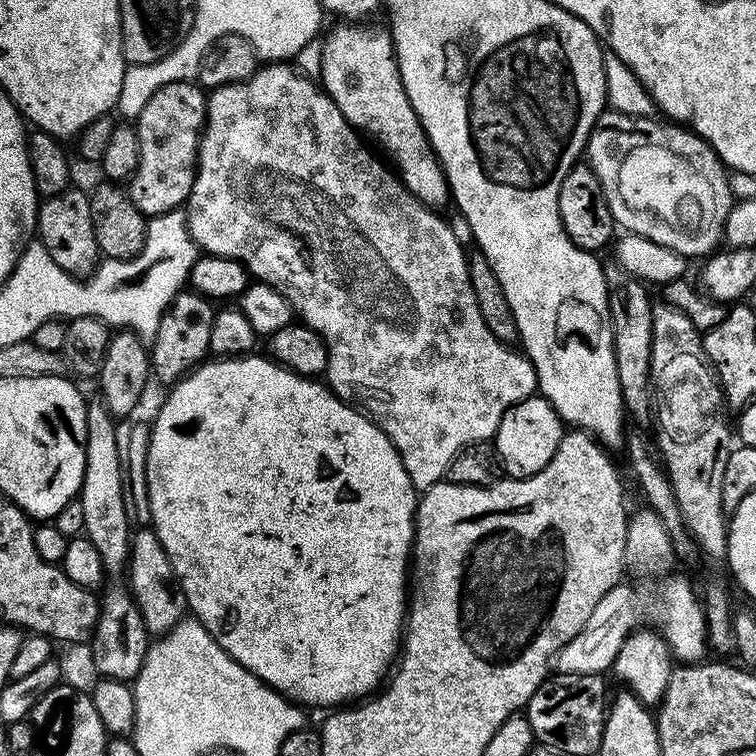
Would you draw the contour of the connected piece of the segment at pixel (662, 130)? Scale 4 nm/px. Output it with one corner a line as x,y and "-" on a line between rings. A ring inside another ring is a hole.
605,111
596,119
586,149
586,163
594,170
606,198
613,221
624,227
625,233
650,238
658,246
666,246
687,257
692,244
688,232
696,232
696,244
705,248
705,253
717,251
724,233
724,224
730,214
734,197
728,185
729,173
716,151
701,136
672,122
659,124
656,118
646,116
627,116
621,112
-
688,208
696,208
696,220
688,217

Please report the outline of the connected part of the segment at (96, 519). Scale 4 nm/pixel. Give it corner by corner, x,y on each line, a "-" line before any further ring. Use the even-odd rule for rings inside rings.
103,402
95,403
89,403
84,410
84,477
78,493
84,519
83,535
87,536
90,542
94,542
98,554
102,554
105,573
123,573
128,563
130,531
128,532
128,504
124,501
124,464
120,461
120,436
116,433
117,421
108,412
108,407

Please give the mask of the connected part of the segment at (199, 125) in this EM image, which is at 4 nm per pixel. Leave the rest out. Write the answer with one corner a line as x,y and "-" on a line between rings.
190,80
170,82
142,106
142,114
136,117
134,127
138,134
138,166
126,184
128,197
138,206
146,218
183,209
194,186
196,177
196,155
200,149
200,134
208,118
208,98
199,83

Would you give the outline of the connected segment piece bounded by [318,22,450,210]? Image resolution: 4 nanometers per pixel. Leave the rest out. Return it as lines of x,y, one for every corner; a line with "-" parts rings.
340,22
337,25
322,40
324,49
319,83
353,128
369,141
377,140
384,147
383,155
394,165
405,188
429,208
440,210
450,200
448,180
440,161
432,153
422,122
418,122
418,114
414,114
414,106
410,106
410,98
406,98
396,65
396,52
392,49
391,31
387,27
364,28
368,26
360,22

